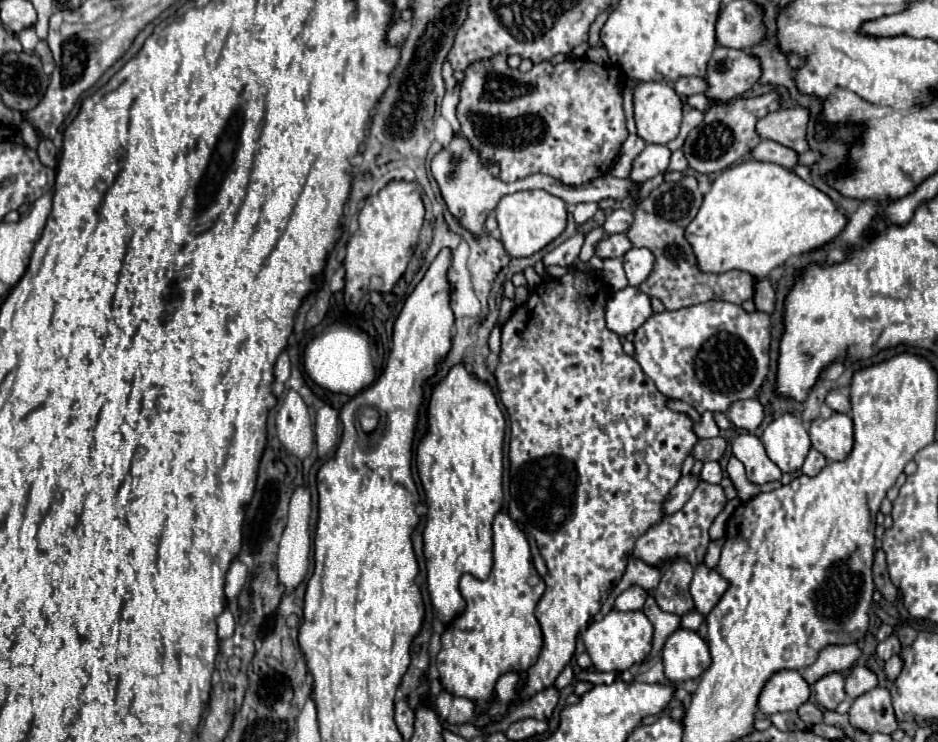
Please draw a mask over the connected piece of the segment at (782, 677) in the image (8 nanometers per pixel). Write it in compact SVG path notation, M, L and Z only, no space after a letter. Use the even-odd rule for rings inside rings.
M781 670L773 674L761 696L759 696L759 710L767 716L775 712L789 712L803 706L811 696L811 686L803 680L797 670Z

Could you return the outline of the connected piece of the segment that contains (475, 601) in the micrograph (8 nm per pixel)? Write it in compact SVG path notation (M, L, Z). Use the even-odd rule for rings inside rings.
M499 512L493 520L493 570L491 570L491 576L487 580L479 580L471 574L465 574L461 578L461 594L463 594L467 606L461 614L455 616L455 620L451 620L447 624L447 628L441 634L441 650L435 656L435 666L439 670L443 688L455 696L465 696L475 702L491 700L495 682L501 674L505 674L509 670L525 672L537 660L537 656L541 652L541 644L543 644L541 626L533 614L543 592L545 592L545 584L533 566L527 536L511 520L511 516L507 512Z

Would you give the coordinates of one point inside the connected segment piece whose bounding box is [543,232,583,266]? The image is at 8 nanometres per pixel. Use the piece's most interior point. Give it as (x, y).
(565, 254)

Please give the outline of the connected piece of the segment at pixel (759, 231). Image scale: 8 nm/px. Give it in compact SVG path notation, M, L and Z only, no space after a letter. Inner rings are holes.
M747 160L723 170L711 184L711 190L703 196L703 204L695 220L685 228L685 238L691 244L697 268L701 272L729 272L743 270L753 278L767 276L775 266L781 266L789 256L805 254L817 246L823 246L835 238L847 224L845 214L837 210L833 200L819 192L815 186L803 182L799 176L783 166L771 162Z

